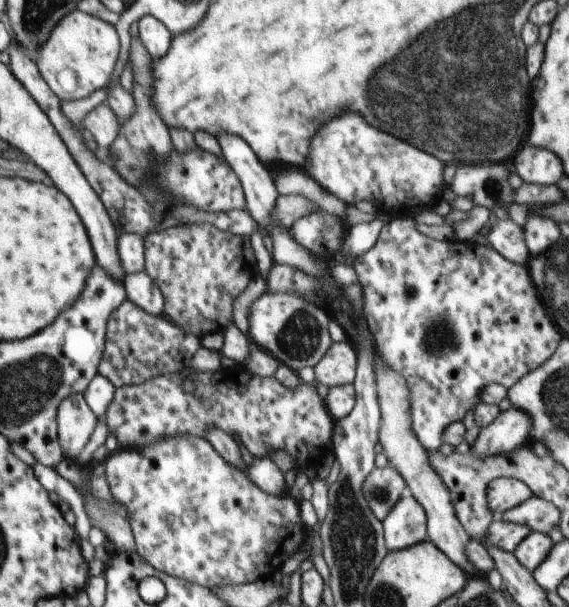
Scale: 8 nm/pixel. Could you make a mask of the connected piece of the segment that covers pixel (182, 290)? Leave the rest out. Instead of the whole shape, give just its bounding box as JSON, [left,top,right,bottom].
[144,224,256,338]

